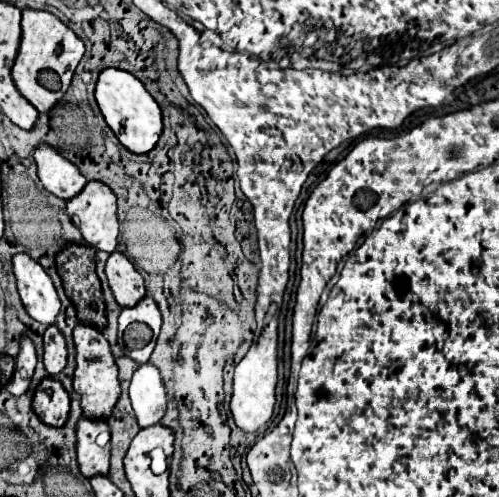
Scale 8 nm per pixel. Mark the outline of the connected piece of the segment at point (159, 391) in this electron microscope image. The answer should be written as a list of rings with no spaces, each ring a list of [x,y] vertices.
[[[139,366],[129,384],[129,398],[135,418],[141,428],[159,424],[167,408],[167,392],[161,382],[161,374],[155,366]]]

